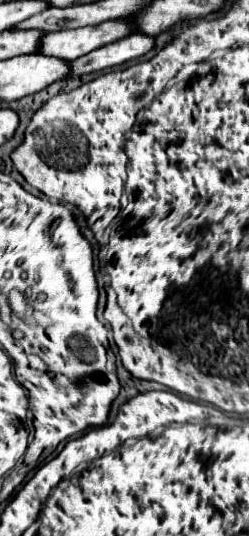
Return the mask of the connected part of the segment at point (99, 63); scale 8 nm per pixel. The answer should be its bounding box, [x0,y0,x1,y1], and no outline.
[71,33,155,77]

